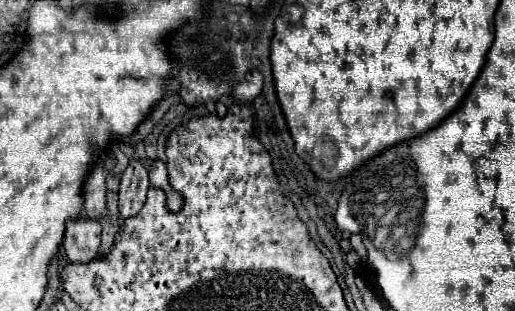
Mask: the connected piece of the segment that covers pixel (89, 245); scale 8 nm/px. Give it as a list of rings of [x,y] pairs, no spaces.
[[[79,216],[67,222],[63,248],[69,262],[89,262],[99,254],[101,224],[87,216]]]

